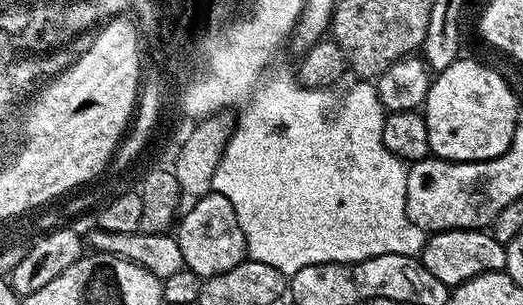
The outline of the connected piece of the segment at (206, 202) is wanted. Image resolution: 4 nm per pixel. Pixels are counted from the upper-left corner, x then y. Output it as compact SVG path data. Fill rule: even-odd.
M208 193L190 212L181 215L176 222L176 237L185 269L196 272L203 279L220 276L220 272L228 272L228 268L236 268L236 264L248 258L246 237L240 228L236 208L232 208L228 196L223 194Z

